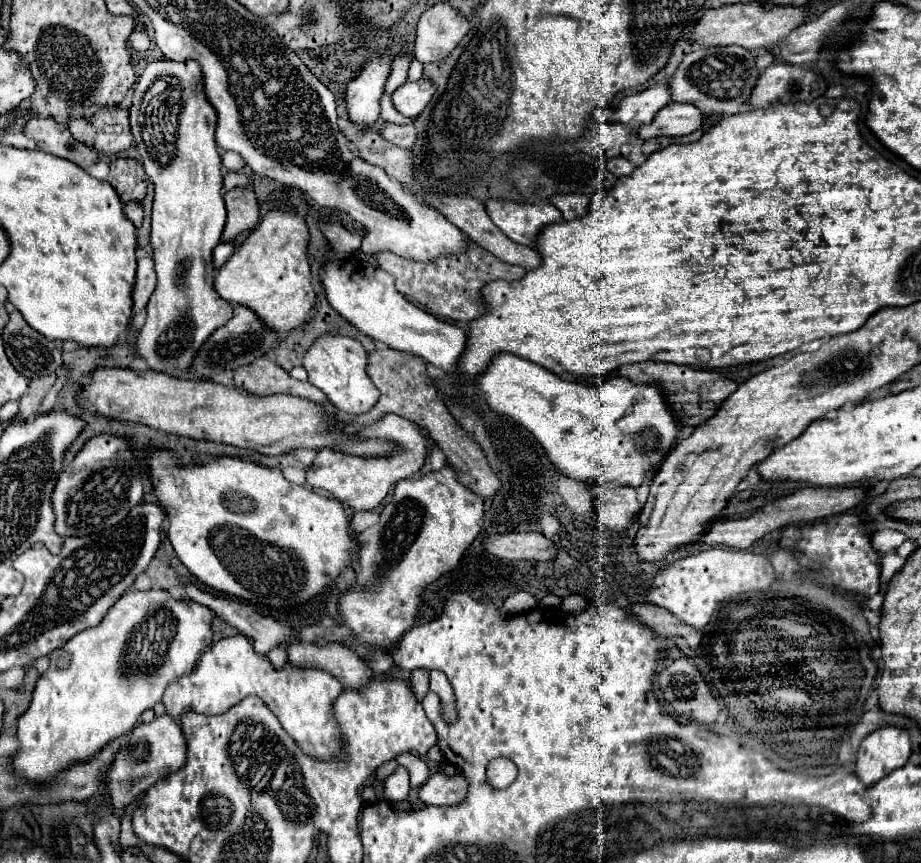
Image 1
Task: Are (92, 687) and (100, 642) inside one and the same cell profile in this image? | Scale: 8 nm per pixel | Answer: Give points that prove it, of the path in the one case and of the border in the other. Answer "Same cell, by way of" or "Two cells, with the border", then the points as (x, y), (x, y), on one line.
Same cell, by way of (92, 685)

